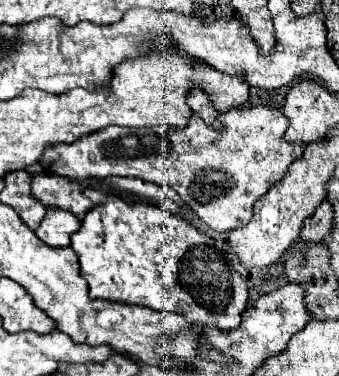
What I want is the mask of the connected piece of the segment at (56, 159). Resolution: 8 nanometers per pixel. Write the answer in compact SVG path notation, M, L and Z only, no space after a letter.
M255 105L255 107L235 107L223 113L221 117L225 129L215 131L213 127L205 125L203 119L193 113L189 117L187 127L145 127L145 129L121 129L121 127L107 127L105 131L89 133L75 143L69 145L55 145L53 149L45 149L45 163L47 173L57 173L71 181L85 181L91 177L139 177L145 181L153 181L159 185L173 187L181 199L201 217L217 233L227 233L237 227L245 227L251 219L253 203L267 193L273 181L279 181L285 175L285 169L303 153L301 143L287 143L283 133L287 129L287 117L281 109Z

